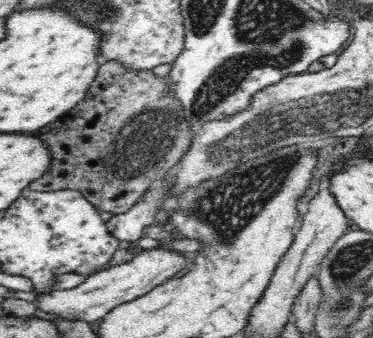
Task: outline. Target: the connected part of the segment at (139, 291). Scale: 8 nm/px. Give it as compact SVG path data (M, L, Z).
M147 243L143 252L138 253L128 262L100 270L86 278L84 283L70 289L52 290L49 294L38 294L33 303L48 313L55 313L70 321L92 322L103 317L117 305L146 295L155 287L162 285L186 268L188 259L180 252L164 250Z

